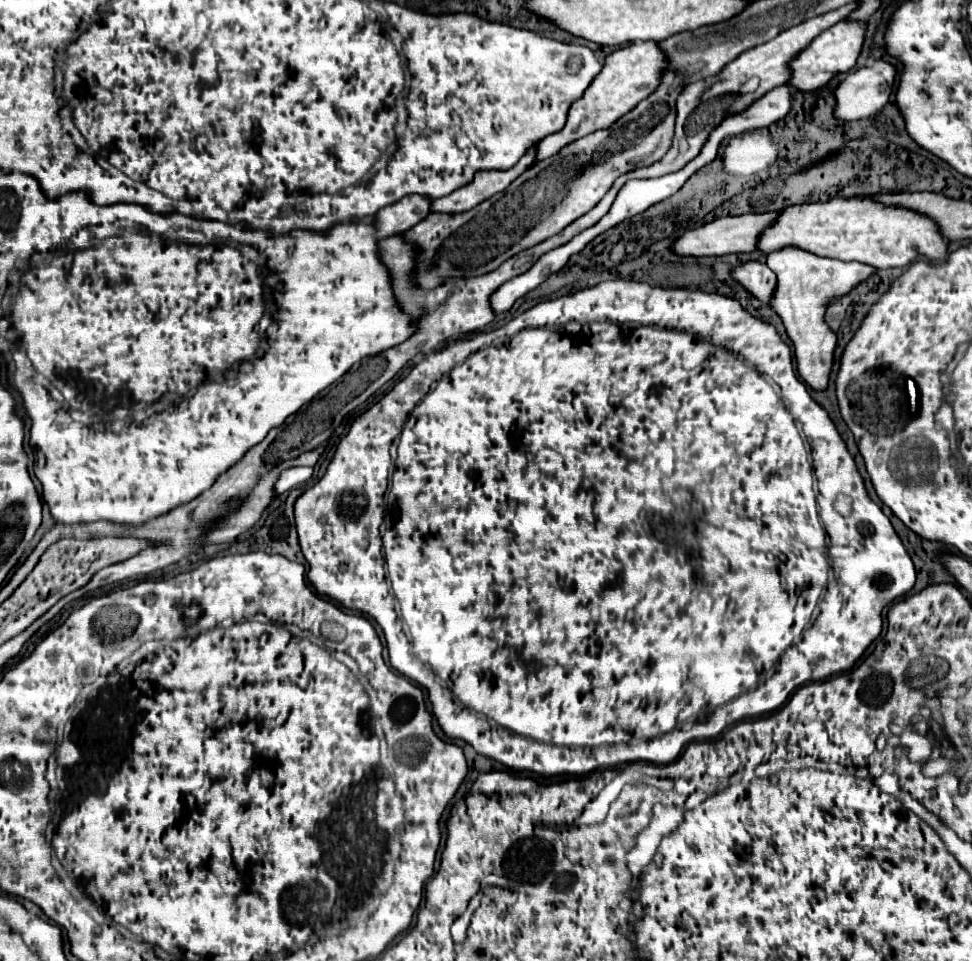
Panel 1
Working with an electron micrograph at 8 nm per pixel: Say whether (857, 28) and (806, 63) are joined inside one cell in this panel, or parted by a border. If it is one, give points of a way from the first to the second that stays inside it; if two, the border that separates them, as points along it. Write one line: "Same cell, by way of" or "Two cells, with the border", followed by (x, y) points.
Same cell, by way of (816, 62)

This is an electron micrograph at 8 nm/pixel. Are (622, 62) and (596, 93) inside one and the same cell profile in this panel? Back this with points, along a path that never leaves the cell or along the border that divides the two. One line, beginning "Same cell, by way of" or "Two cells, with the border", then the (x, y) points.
Same cell, by way of (607, 77)

